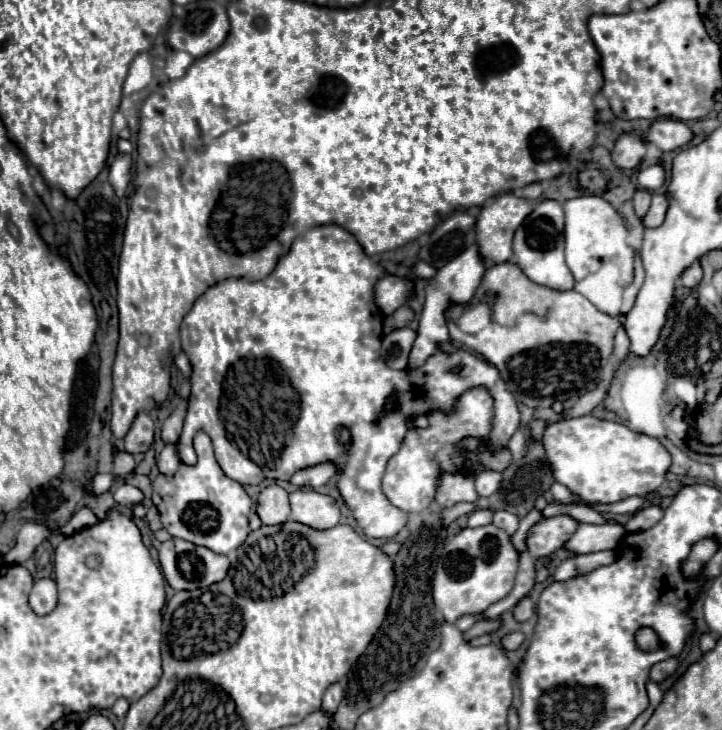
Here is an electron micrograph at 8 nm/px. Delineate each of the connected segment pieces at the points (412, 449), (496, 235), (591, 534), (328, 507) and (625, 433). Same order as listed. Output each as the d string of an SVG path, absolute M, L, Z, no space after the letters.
M475 386L467 392L463 392L451 412L445 410L433 410L427 414L429 426L427 428L409 428L401 448L397 454L393 454L387 462L385 474L383 474L383 494L389 498L393 506L407 514L419 514L427 510L433 504L437 480L443 472L457 474L469 470L473 464L481 464L485 470L497 470L503 472L511 464L509 448L489 448L483 446L479 450L467 450L461 448L461 442L465 438L487 438L491 432L491 420L493 420L493 398L485 386Z
M515 192L501 194L481 208L477 216L477 242L485 260L501 264L511 258L513 234L531 212L533 206Z
M579 524L573 536L563 544L565 550L573 554L589 554L599 550L613 550L625 536L625 528L619 524Z
M295 490L291 492L291 518L311 528L325 530L339 524L341 510L331 496L315 490Z
M593 414L547 426L543 432L543 448L555 482L567 486L583 504L591 506L655 492L671 466L671 454L657 438Z

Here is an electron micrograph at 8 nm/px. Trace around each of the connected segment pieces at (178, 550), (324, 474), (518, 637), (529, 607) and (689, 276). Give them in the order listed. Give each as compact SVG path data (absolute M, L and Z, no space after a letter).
M171 538L161 544L159 548L159 562L161 570L173 590L197 590L197 588L207 588L215 582L221 582L227 576L229 570L229 558L211 552L209 548L195 546L187 540L177 540Z
M323 462L311 468L303 468L293 474L291 482L297 486L309 486L309 488L319 488L327 484L335 474L339 472L339 466L335 462Z
M509 632L507 636L503 636L501 646L503 646L505 650L517 650L517 648L523 644L523 640L525 640L523 632Z
M525 596L515 608L515 620L525 622L525 620L529 620L533 616L533 612L535 612L535 602L529 596Z
M693 262L689 268L683 270L683 274L679 276L679 280L681 280L683 286L693 288L693 286L697 286L701 282L701 276L703 276L703 270L701 270L699 262Z

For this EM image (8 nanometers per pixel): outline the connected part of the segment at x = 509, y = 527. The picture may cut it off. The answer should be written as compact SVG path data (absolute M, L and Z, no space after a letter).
M497 510L493 514L493 522L491 524L501 528L501 530L505 530L505 532L509 532L509 534L515 534L517 528L519 528L519 518L515 514L507 512L507 510Z

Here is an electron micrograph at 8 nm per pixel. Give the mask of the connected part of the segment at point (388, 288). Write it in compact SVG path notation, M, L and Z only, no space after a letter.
M385 276L375 286L375 300L377 306L385 312L385 316L391 316L401 304L407 302L407 294L411 292L413 284L409 280L397 278L397 276Z

